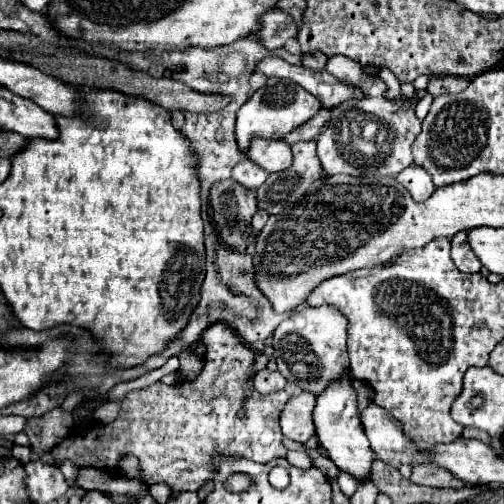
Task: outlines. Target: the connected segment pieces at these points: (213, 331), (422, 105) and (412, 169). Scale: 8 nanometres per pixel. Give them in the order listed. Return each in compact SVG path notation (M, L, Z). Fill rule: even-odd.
M229 322L211 324L203 342L209 344L203 372L193 382L167 386L155 382L149 388L129 392L121 402L121 412L115 422L91 428L85 436L65 438L53 448L55 460L73 460L77 468L93 466L115 472L121 456L133 454L141 460L141 478L149 484L165 482L173 492L199 492L199 488L215 478L213 456L247 458L267 464L285 456L281 444L279 414L289 400L285 390L269 396L259 396L251 388L251 398L245 400L247 372L253 364L253 350L249 350L235 334ZM243 410L243 416L239 412Z
M425 94L418 102L416 108L415 108L415 113L416 113L416 116L420 119L420 120L423 120L430 108L431 108L431 105L433 103L433 100L434 100L434 97L431 96L431 94Z
M415 164L401 170L397 174L397 182L409 190L409 194L415 202L425 202L435 192L435 186L433 186L427 170L421 170L421 166L415 166Z

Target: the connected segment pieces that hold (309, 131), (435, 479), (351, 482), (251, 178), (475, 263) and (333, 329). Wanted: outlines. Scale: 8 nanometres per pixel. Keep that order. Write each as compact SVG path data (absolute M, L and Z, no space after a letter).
M321 108L309 122L305 122L297 130L293 130L289 136L285 136L285 142L293 144L293 142L301 142L301 140L313 140L329 120L331 120L331 110Z
M417 464L417 466L413 466L411 480L415 484L431 486L431 488L463 488L463 486L467 486L463 480L459 480L449 470L437 466L437 464Z
M345 472L337 476L337 482L339 482L341 492L343 492L345 496L353 496L353 492L357 490L357 480L355 480L355 478L349 478L349 474L345 474Z
M243 158L235 168L233 168L233 180L237 180L239 184L257 190L257 186L261 186L267 178L267 172L257 166L255 162L251 162L249 158Z
M467 232L455 234L451 238L451 260L455 262L455 266L461 272L473 274L473 272L481 270L481 262L477 260L477 256L473 254L473 250L471 250L471 246L467 242Z
M303 306L275 328L273 350L277 370L285 376L285 380L297 382L301 390L319 396L321 390L349 370L347 318L333 306Z

